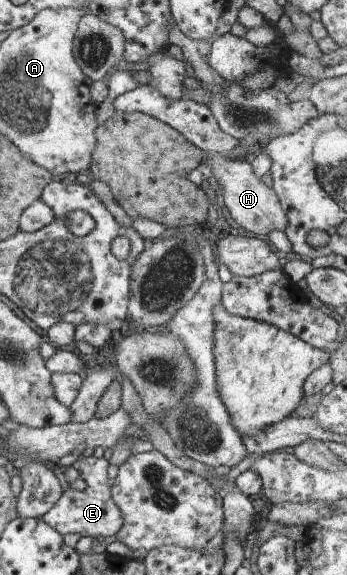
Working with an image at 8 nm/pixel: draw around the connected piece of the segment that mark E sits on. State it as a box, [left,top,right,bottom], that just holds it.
[41,452,124,537]

